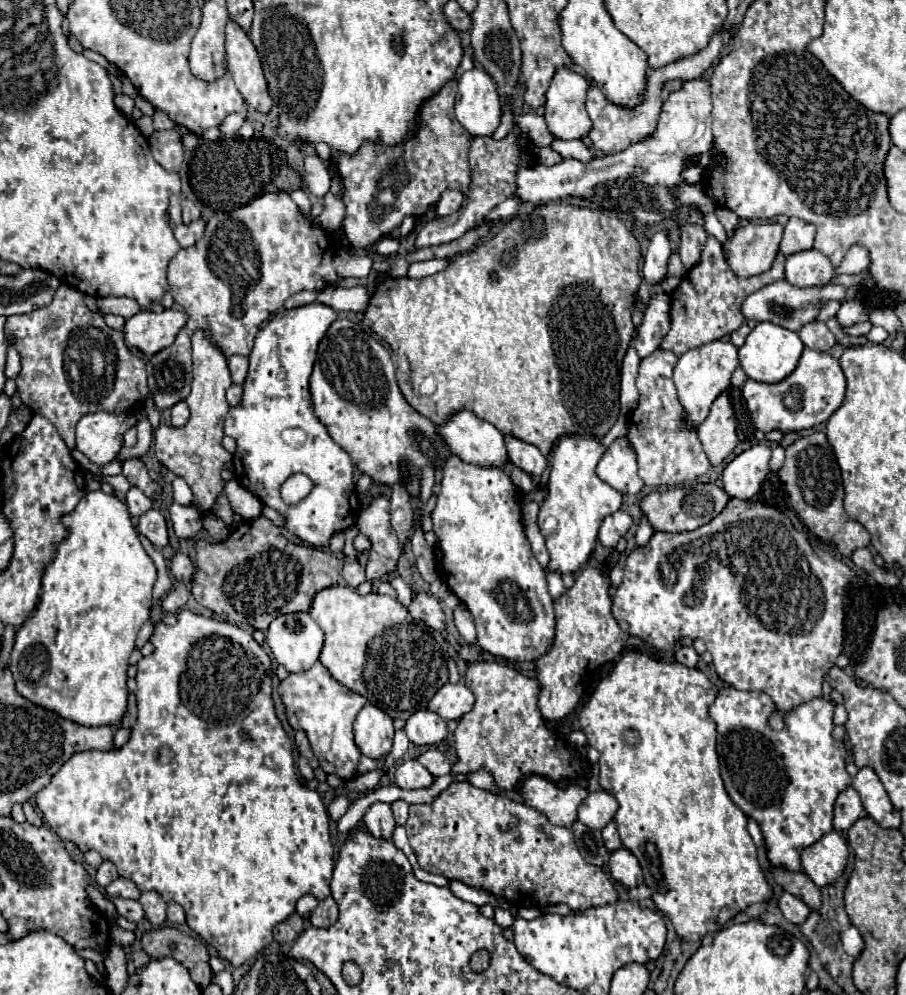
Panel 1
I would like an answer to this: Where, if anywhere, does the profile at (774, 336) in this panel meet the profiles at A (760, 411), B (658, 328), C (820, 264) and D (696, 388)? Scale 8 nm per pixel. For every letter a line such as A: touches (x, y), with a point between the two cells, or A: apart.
A: touches (780, 379)
B: apart
C: apart
D: touches (737, 357)

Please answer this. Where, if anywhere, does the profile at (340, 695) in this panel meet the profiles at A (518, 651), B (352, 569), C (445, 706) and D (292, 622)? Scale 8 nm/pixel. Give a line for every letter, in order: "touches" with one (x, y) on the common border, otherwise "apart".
A: apart
B: apart
C: apart
D: touches (306, 669)

